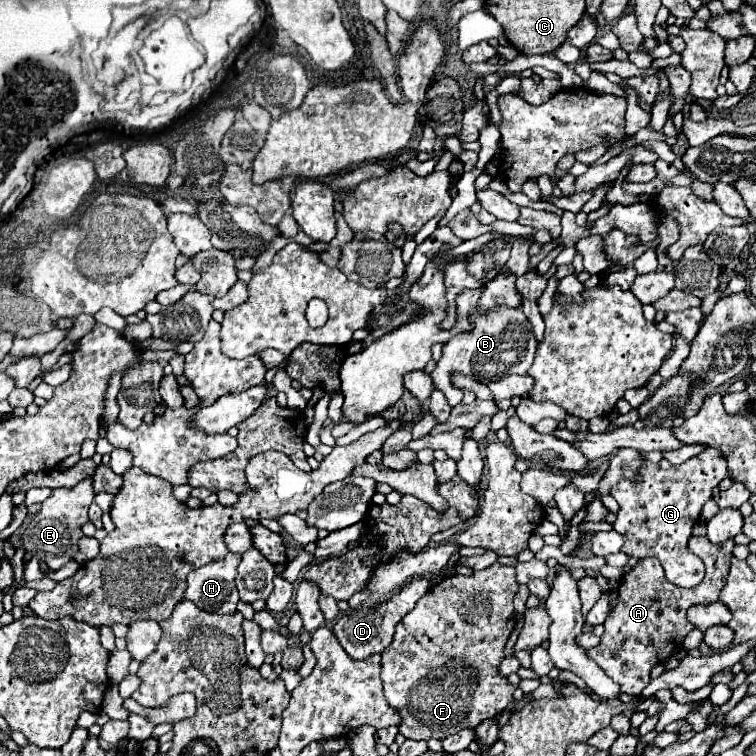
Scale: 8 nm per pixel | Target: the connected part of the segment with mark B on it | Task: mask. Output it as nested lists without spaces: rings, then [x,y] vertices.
[[[495,307],[493,311],[475,309],[471,319],[473,319],[473,325],[469,331],[451,337],[443,345],[443,355],[431,373],[435,387],[445,393],[447,403],[451,407],[459,405],[461,397],[463,397],[463,393],[451,385],[453,371],[469,375],[475,381],[481,381],[485,385],[491,383],[493,379],[501,379],[511,373],[525,375],[533,363],[533,355],[535,355],[535,347],[537,347],[533,327],[527,321],[527,317],[523,315],[521,307]]]

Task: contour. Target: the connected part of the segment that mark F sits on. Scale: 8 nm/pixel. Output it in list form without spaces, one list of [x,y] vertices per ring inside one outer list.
[[[493,563],[487,569],[473,571],[473,575],[449,575],[433,585],[397,625],[391,645],[381,653],[381,681],[385,699],[395,707],[403,723],[399,733],[407,739],[445,739],[463,729],[475,729],[481,721],[497,717],[513,699],[515,685],[499,673],[499,663],[505,659],[505,645],[515,629],[513,597],[519,585],[515,567]]]

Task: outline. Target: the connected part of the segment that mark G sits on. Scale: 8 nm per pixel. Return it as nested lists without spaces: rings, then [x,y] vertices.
[[[705,449],[681,465],[671,465],[665,459],[661,463],[643,463],[635,479],[621,479],[609,491],[619,503],[613,529],[625,537],[621,551],[637,559],[657,557],[665,569],[667,581],[679,587],[697,587],[705,575],[705,565],[687,549],[687,541],[691,539],[701,507],[711,499],[713,487],[717,487],[727,475],[725,459],[713,449]]]

